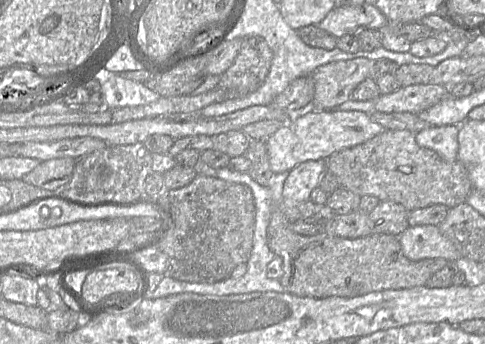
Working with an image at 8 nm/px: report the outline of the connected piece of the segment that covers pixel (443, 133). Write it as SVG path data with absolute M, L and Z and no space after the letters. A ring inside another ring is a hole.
M443 125L429 126L415 133L419 146L435 151L444 160L453 162L458 160L459 126Z

